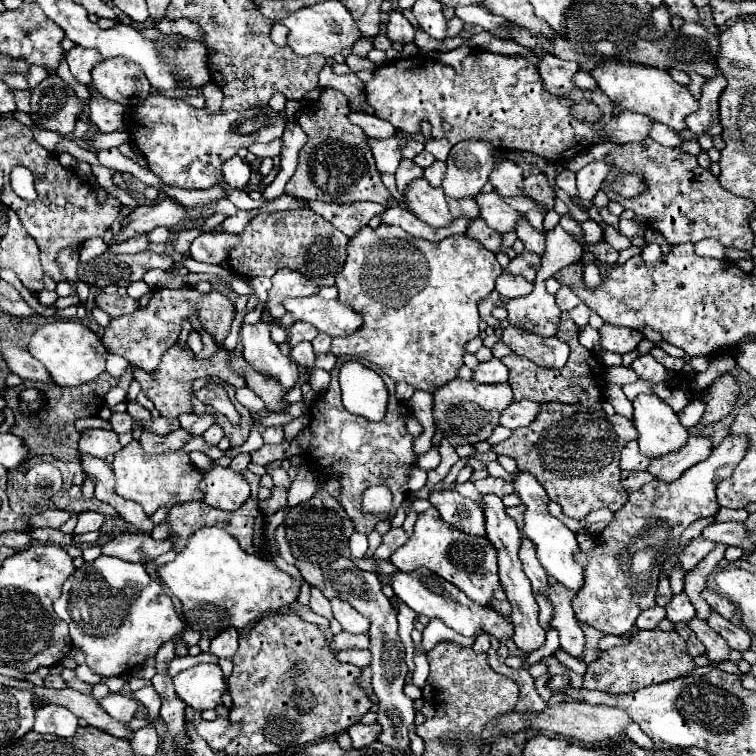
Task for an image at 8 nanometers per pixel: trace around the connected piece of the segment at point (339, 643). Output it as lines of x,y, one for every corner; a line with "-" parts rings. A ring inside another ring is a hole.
340,632
340,634
334,634
334,636
332,636
330,646
332,646
334,650
368,648
368,634
360,636
360,634
348,634
348,632

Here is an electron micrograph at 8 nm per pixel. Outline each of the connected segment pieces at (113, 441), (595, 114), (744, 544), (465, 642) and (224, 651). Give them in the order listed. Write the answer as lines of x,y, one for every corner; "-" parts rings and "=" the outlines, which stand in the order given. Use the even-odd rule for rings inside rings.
86,430
80,434
78,450
80,454
106,458
108,454
116,454
120,450
118,434
112,430
=
580,102
574,106
574,116
580,118
580,120
598,120
600,118
600,112
598,108
592,104
592,102
=
722,522
722,524
710,524
702,530
702,536
708,540
718,540
728,546
738,546
746,554
752,552
754,542
750,540
750,530
744,526
744,522
=
430,618
430,622
426,624
424,632
422,632
422,648
428,652
436,646
436,640
438,642
452,642
456,646
462,646
462,648
472,648
475,639
478,635
471,637
460,636
458,632
452,632
452,628
448,628
442,620
436,620
436,618
=
228,628
220,636
212,638
212,642
210,642
210,654
218,656
218,658
230,660
236,654
236,648
238,648
238,630
236,628

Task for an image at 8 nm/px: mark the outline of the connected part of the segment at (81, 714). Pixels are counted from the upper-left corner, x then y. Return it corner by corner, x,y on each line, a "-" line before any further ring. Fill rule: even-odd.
34,686
34,700
44,702
44,704
60,704
64,708
70,708
72,714
76,714
78,718
84,718
90,726
100,728
112,736
118,738
126,738
130,740
134,734
126,728
126,724
112,720
94,700
94,696
84,696
72,688
62,688
62,690
54,690
54,688
46,688
46,686

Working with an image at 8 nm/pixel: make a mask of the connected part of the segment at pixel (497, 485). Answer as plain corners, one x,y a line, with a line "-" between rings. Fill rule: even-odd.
484,478
484,480
478,480
478,482
474,482
474,486
476,486
476,490
480,492
480,494
496,494
496,496
504,496
504,494
512,494
514,490
512,490
512,486
506,482
506,480
502,480
502,478

